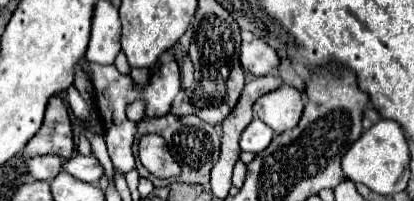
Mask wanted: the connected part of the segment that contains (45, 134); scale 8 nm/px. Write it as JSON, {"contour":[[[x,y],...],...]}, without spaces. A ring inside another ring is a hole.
{"contour":[[[51,96],[45,110],[45,120],[39,132],[23,148],[25,158],[55,155],[69,158],[74,151],[73,132],[67,104],[59,96]]]}

